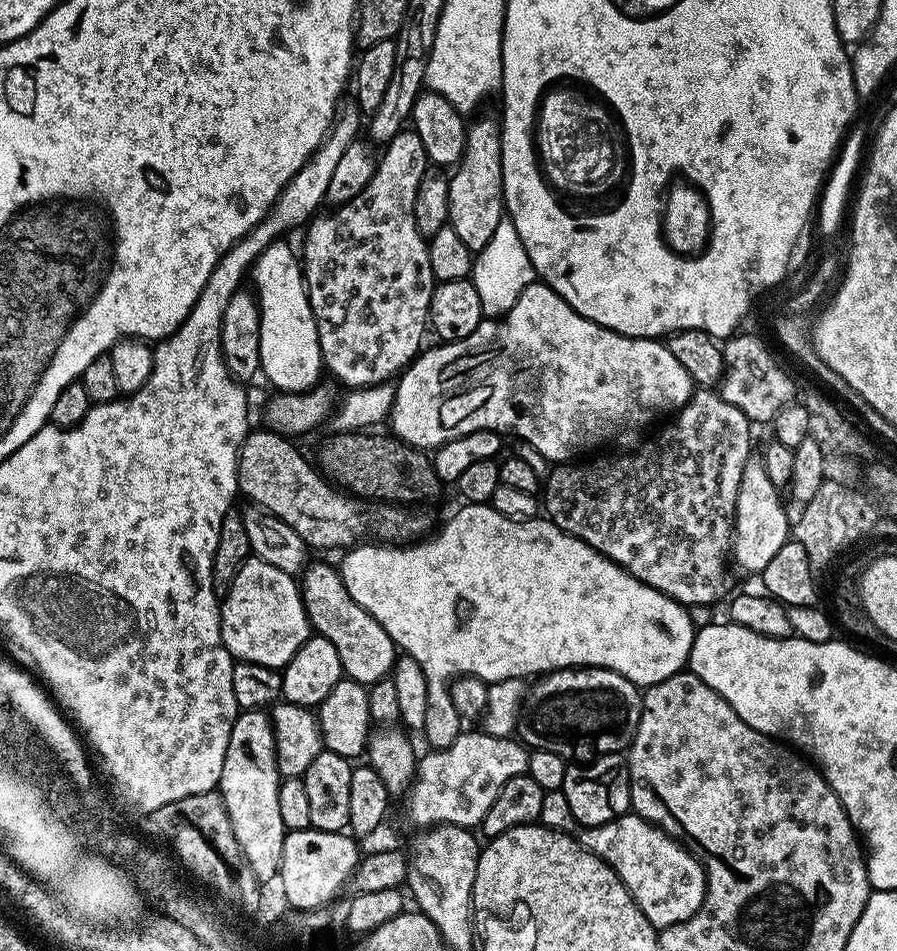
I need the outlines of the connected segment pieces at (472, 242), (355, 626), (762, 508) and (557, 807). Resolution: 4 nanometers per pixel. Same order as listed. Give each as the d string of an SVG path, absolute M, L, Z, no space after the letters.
M479 116L475 117L476 121L468 124L466 150L462 154L460 163L455 165L448 181L450 186L448 224L473 254L482 251L486 242L494 238L494 230L498 230L498 222L506 216L500 145L501 117Z
M312 562L304 568L302 579L298 587L300 597L304 600L311 631L326 638L326 642L330 642L334 645L334 650L338 650L341 673L347 679L365 686L389 679L398 659L396 644L390 638L390 634L382 630L379 622L369 612L362 610L362 606L354 602L354 598L350 598L350 590L346 590L339 571L333 565L331 568L328 564Z
M749 455L746 466L742 466L742 482L738 482L738 502L736 503L736 528L732 532L732 551L734 564L744 572L763 574L766 566L774 559L774 554L790 539L790 516L784 513L780 501L781 489L770 482L766 474L763 455Z
M563 791L545 792L542 798L542 814L539 823L546 828L553 828L555 832L574 833L580 844L600 856L618 874L618 878L626 886L626 890L634 898L634 902L646 914L646 918L657 930L663 930L674 926L678 922L686 922L697 912L704 901L704 892L708 888L706 869L681 841L674 840L660 828L656 828L640 816L629 814L619 816L617 820L611 820L605 824L599 824L593 828L578 827L574 817L570 814L570 806L566 802Z

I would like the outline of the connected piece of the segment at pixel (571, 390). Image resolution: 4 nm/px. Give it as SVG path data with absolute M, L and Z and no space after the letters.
M543 282L532 283L518 298L518 302L514 302L514 306L505 316L485 318L480 321L474 334L461 340L440 342L437 345L437 348L425 347L416 359L403 372L399 373L394 384L396 393L390 413L391 435L404 444L421 450L441 448L446 442L450 442L454 438L462 438L471 432L498 432L501 434L513 432L513 437L516 440L530 442L530 446L534 446L534 450L538 450L538 454L542 454L550 462L572 462L583 457L580 455L590 451L592 447L600 448L603 444L610 443L611 440L624 440L627 436L632 436L635 432L650 427L659 416L667 417L669 414L679 412L685 402L692 397L694 391L694 385L686 366L682 366L682 362L678 362L678 358L674 358L674 354L670 354L667 343L656 338L623 336L614 330L598 326L598 322L590 322L590 318L578 314L550 285Z

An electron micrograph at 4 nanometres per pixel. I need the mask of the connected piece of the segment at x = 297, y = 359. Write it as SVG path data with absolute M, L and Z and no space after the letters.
M287 239L275 240L257 258L250 269L250 284L254 289L256 303L260 305L260 372L276 387L277 393L306 392L317 387L316 380L322 376L322 361L320 359L320 339L318 326L314 322L312 307L308 301L308 287L304 284L304 274L298 252L287 244Z

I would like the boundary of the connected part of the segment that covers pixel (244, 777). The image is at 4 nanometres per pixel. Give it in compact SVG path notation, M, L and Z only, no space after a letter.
M264 710L241 711L232 723L218 791L224 799L234 838L238 838L238 846L243 850L250 870L254 870L261 882L275 881L282 862L286 829L278 810L281 779L280 771L276 769L276 743L269 713Z

